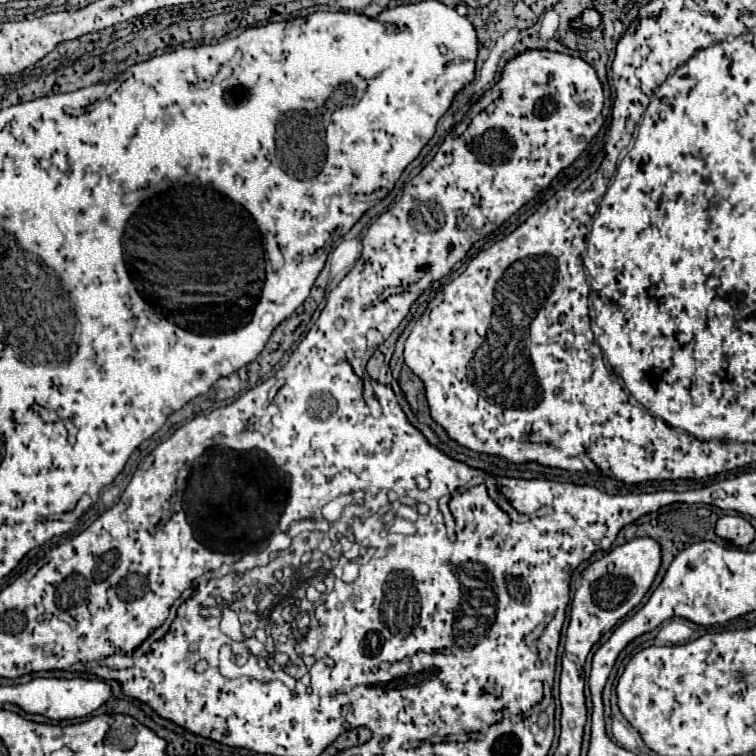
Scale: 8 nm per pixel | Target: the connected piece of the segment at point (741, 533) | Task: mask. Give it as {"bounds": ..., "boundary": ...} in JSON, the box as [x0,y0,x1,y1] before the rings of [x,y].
{"bounds":[715,515,755,547],"boundary":[[[741,515],[719,517],[715,523],[715,533],[735,547],[747,547],[755,537],[755,529]]]}

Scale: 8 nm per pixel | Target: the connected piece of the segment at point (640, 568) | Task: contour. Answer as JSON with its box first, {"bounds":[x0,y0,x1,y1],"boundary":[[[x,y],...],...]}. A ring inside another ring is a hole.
{"bounds":[565,537,661,657],"boundary":[[[635,537],[623,545],[607,551],[581,573],[581,587],[577,587],[571,601],[571,619],[567,627],[565,653],[587,657],[593,643],[603,633],[613,629],[635,605],[641,603],[649,591],[661,565],[661,547],[651,537]]]}

